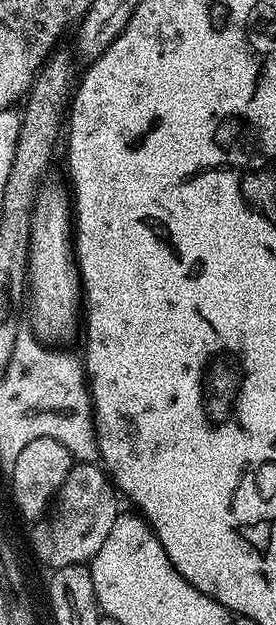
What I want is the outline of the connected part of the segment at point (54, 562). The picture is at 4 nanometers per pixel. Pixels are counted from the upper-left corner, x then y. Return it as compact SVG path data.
M74 464L73 470L69 472L67 479L63 479L61 488L57 490L51 512L33 525L31 553L34 553L49 571L92 562L106 542L119 514L117 497L119 498L118 490L100 464Z

